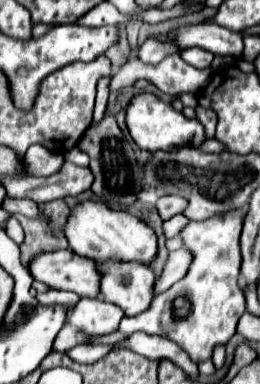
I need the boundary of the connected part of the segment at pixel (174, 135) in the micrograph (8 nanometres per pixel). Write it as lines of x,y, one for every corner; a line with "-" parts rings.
149,93
137,95
131,101
131,105
127,107
127,127
129,127
129,133
131,133
133,141
137,143
137,147
145,149
149,153
173,151
173,149
179,149
185,145
199,149
203,145
203,141
207,141
205,129
197,119
187,119
181,111
175,111
169,103
163,103
155,95
149,95

